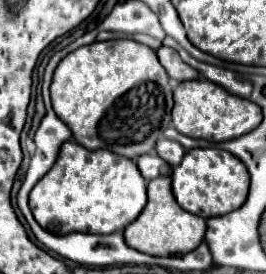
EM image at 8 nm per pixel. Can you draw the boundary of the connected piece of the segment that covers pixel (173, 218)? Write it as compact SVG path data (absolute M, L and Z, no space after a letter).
M157 177L149 181L147 195L149 195L149 201L145 209L123 233L127 245L141 253L159 255L159 257L161 255L163 257L165 255L185 255L187 251L193 251L205 237L205 229L207 229L205 219L199 219L197 215L187 215L187 211L183 211L179 203L175 203L175 195L171 195L169 177Z

